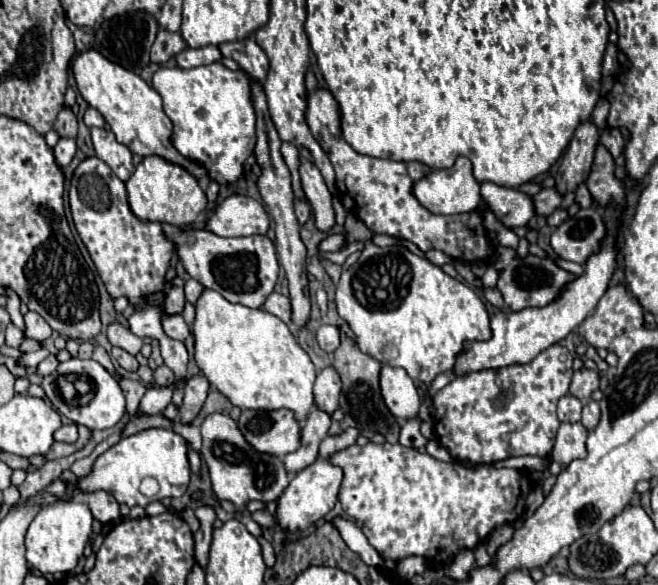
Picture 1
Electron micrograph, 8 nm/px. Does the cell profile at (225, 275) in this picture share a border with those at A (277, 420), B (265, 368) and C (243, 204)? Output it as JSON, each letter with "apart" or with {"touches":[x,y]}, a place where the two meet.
{"A":"apart","B":{"touches":[231,301]},"C":{"touches":[232,236]}}

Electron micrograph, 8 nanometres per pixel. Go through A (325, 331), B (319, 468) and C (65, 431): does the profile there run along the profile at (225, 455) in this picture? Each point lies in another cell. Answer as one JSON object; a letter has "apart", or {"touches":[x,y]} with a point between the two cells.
{"A":"apart","B":{"touches":[284,490]},"C":"apart"}

